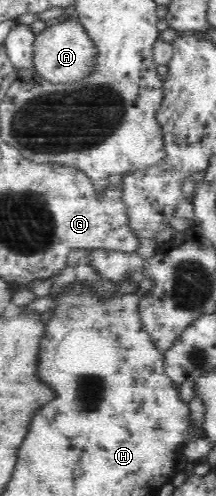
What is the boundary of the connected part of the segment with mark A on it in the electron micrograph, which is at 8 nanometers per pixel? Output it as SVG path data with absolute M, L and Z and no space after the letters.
M74 18L46 27L36 35L32 54L32 72L54 83L80 79L90 71L94 59L94 46L82 26Z

